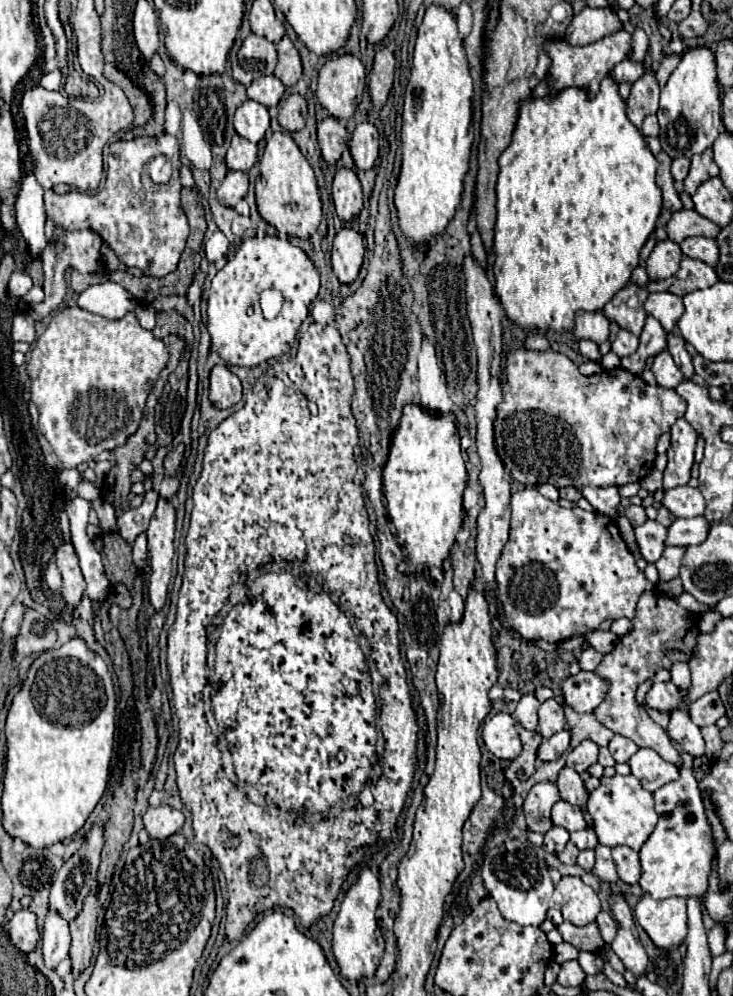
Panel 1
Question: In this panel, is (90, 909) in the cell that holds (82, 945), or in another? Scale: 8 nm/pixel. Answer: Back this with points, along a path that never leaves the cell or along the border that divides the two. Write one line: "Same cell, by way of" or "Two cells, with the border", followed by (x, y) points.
Same cell, by way of (86, 927)

